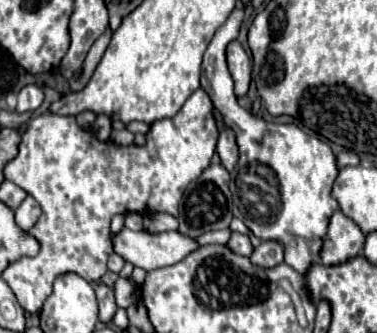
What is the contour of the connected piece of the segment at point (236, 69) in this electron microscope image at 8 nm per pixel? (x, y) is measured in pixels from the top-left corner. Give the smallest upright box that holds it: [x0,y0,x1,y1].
[227,39,251,95]

